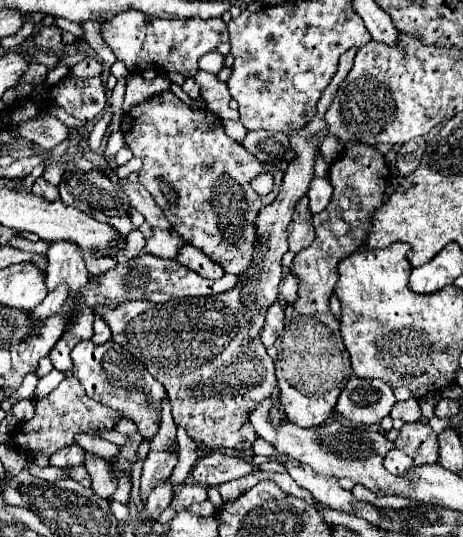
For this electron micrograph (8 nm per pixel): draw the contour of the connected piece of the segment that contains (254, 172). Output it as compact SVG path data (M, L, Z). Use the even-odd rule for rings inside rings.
M163 91L155 97L149 97L139 105L135 105L131 111L127 111L121 121L121 131L127 147L133 151L135 157L143 161L143 167L139 171L139 183L153 195L155 203L163 209L173 229L189 245L201 249L205 255L209 255L211 261L221 265L225 273L235 273L235 275L243 273L249 267L249 261L253 255L257 213L263 205L269 205L277 197L283 173L271 163L261 163L247 149L243 149L241 143L229 139L223 129L223 121L215 113L207 109L189 107L173 91ZM265 171L275 175L275 189L269 195L257 195L251 189L251 179ZM159 181L165 181L175 191L173 203L169 203L167 195L161 191Z

